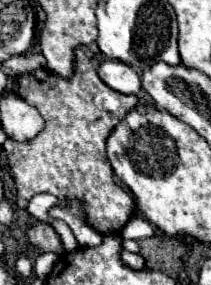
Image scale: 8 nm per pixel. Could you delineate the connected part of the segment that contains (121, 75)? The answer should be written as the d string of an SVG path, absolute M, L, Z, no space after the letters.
M106 60L98 68L98 76L106 86L120 94L138 94L140 92L140 76L124 62Z

